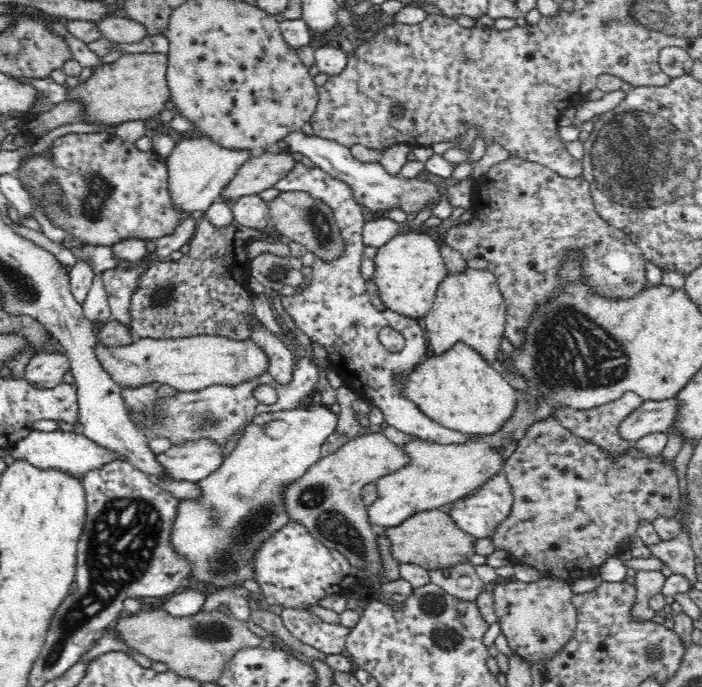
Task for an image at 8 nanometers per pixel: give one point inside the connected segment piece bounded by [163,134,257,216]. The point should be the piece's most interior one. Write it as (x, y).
(199, 169)

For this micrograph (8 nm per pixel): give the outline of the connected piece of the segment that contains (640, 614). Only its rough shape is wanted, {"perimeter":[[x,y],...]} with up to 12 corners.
{"perimeter":[[662,570],[637,571],[637,620],[648,620],[651,596],[661,592],[666,576]]}

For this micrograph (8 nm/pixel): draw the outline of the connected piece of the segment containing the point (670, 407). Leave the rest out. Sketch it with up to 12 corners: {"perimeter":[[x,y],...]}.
{"perimeter":[[677,400],[645,401],[619,426],[633,445],[670,430]]}

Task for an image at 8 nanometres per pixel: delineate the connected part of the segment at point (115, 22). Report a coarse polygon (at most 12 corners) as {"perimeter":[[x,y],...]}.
{"perimeter":[[116,15],[99,20],[104,38],[117,44],[152,36],[139,22]]}

